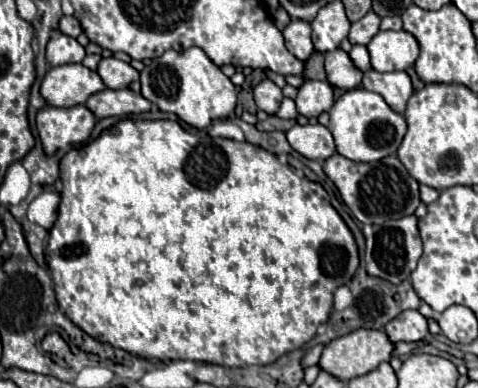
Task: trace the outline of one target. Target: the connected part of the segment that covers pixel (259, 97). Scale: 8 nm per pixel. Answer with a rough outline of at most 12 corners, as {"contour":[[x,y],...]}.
{"contour":[[263,79],[253,89],[257,107],[277,113],[283,93],[271,81]]}

